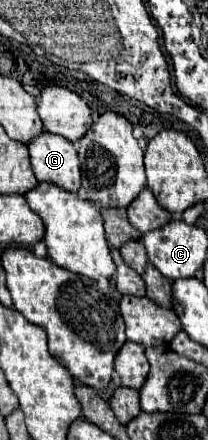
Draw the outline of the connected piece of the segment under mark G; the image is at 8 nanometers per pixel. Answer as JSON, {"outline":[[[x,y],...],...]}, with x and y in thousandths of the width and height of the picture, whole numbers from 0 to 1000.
{"outline":[[[188,302],[139,320],[149,380],[178,411],[245,411],[322,434],[370,434],[389,420],[389,384],[370,343],[341,320],[255,302]]]}

